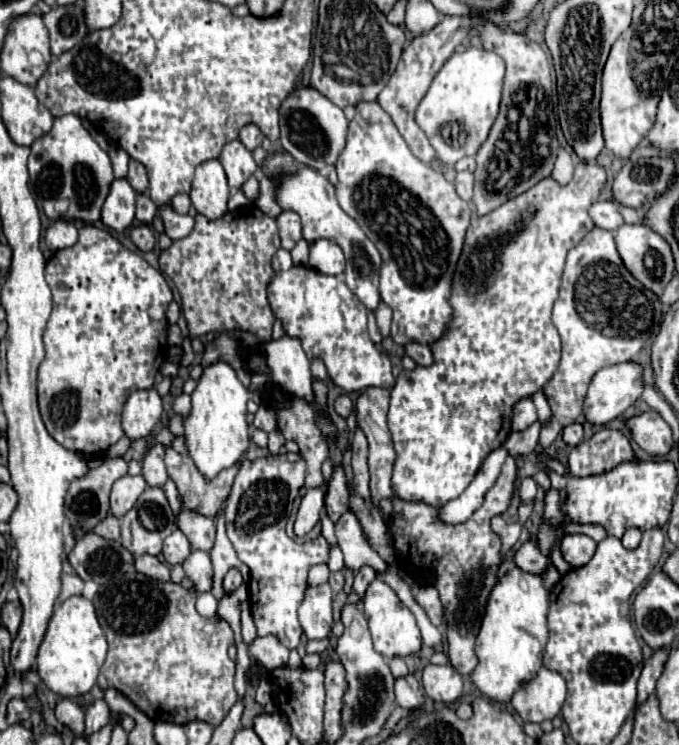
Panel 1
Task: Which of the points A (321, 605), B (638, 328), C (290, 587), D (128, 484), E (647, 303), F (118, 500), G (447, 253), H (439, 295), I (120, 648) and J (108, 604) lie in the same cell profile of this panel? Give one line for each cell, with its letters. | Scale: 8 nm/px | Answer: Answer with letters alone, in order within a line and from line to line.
A
B E
C
D F
G H
I J

